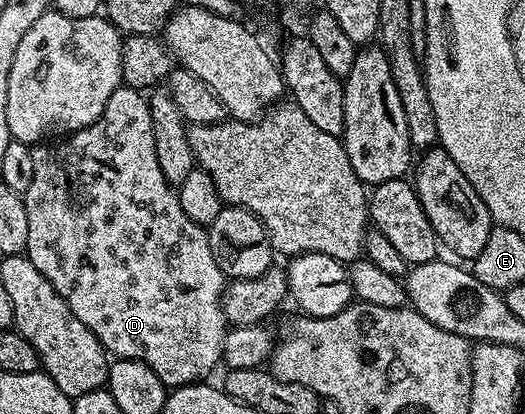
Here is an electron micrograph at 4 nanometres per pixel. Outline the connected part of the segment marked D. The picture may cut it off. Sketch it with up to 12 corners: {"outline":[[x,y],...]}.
{"outline":[[139,88],[32,150],[24,252],[167,389],[227,278]]}

